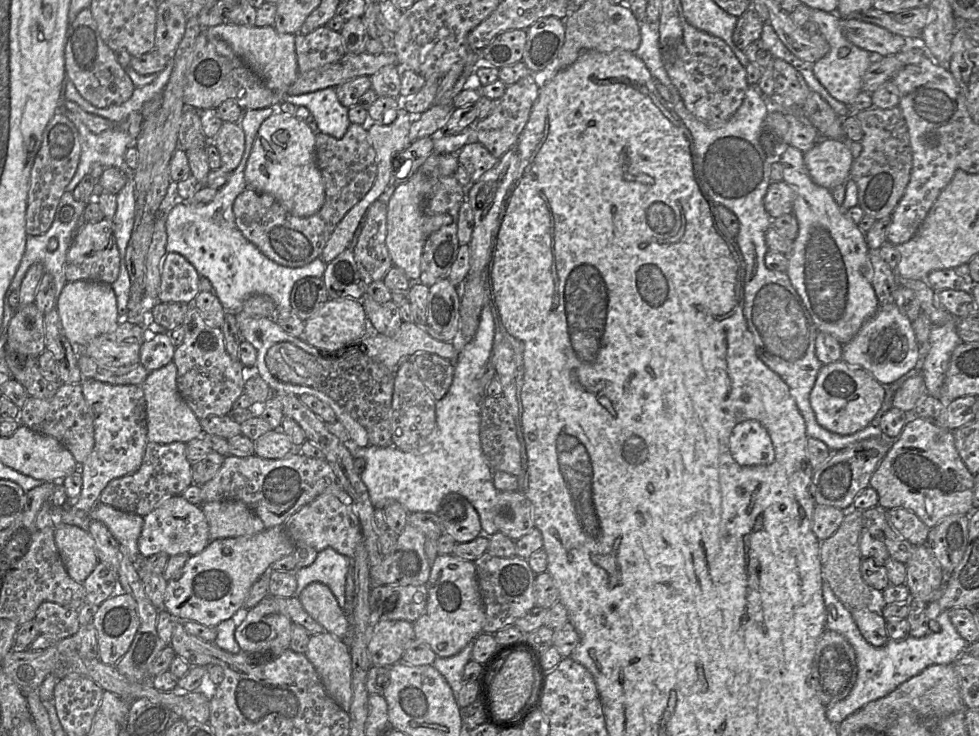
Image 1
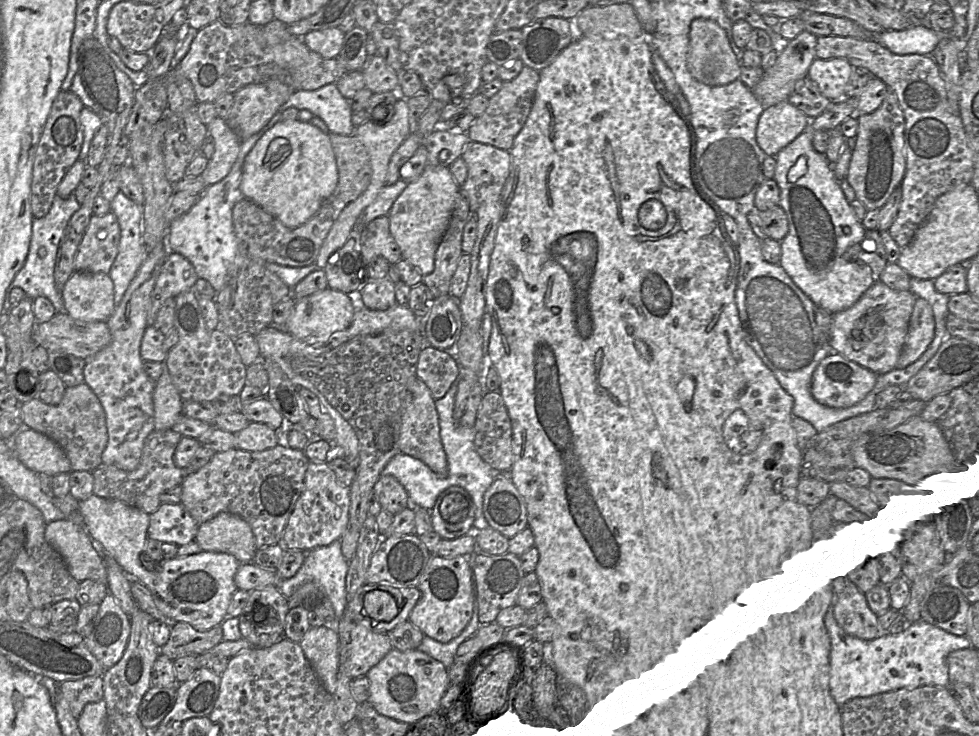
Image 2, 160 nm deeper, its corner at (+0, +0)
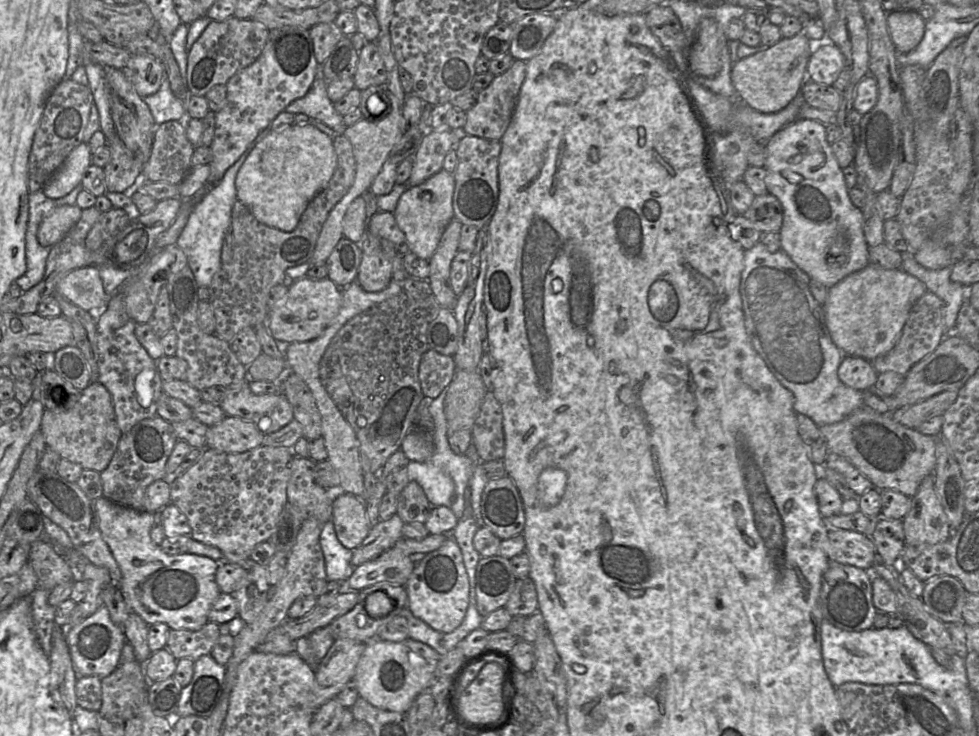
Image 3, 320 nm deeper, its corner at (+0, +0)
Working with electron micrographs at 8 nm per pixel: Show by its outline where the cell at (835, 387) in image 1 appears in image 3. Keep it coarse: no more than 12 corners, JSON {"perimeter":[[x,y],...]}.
{"perimeter":[[846,356],[837,375],[844,385],[864,391],[878,373],[869,361]]}

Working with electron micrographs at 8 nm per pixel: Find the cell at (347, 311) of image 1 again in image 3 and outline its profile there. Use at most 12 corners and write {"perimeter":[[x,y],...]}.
{"perimeter":[[328,277],[293,281],[267,328],[276,341],[319,337],[338,314]]}

